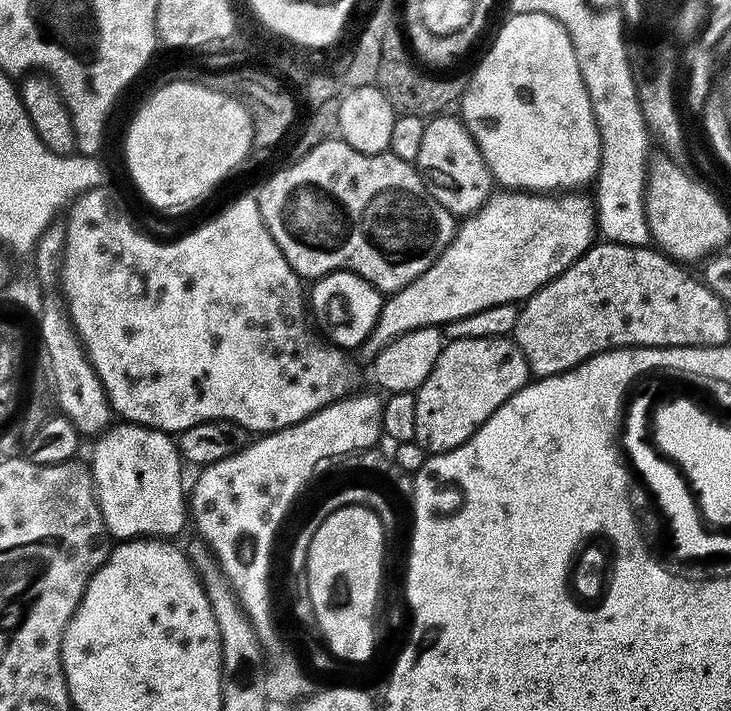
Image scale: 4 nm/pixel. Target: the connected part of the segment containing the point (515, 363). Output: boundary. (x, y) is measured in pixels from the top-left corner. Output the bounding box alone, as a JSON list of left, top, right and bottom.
[415,336,531,455]

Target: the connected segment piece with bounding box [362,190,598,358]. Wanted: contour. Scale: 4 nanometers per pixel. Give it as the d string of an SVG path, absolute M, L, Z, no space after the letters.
M496 190L489 196L488 201L477 212L472 213L457 227L456 237L450 242L444 253L414 282L407 284L401 292L393 292L383 301L380 309L380 317L374 326L374 330L369 334L368 339L362 345L362 352L368 355L368 358L375 358L386 345L397 340L402 334L413 332L419 328L435 328L454 322L458 318L466 318L470 314L478 314L478 310L486 310L490 306L499 304L514 304L523 302L542 286L546 286L556 276L561 276L567 268L577 260L579 256L592 247L597 239L598 231L596 224L596 206L591 195L580 196L584 194L533 194L531 192L517 192L515 190Z

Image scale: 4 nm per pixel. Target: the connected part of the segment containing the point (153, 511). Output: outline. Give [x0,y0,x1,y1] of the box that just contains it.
[90,422,190,541]

